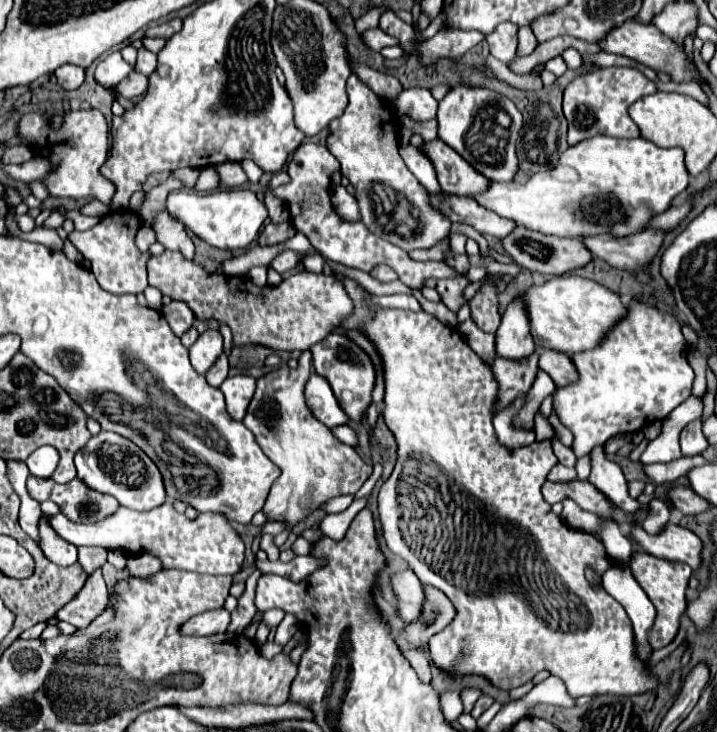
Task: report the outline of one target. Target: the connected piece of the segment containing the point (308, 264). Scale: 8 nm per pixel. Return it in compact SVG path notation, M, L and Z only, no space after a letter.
M319 253L307 255L303 260L304 268L313 273L322 273L324 258Z

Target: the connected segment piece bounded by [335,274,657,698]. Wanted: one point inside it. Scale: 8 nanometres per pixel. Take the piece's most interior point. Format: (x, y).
(453, 483)

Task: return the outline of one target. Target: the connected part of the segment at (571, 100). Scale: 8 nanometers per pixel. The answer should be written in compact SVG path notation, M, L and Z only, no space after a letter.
M627 66L597 68L577 76L567 84L567 90L563 94L563 112L569 122L569 146L597 134L615 136L615 138L639 138L639 128L629 118L627 108L635 100L653 94L655 90L657 90L655 84L647 80L647 76L641 70Z

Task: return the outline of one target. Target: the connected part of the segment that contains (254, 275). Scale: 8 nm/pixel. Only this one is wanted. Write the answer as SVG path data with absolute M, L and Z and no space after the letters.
M255 266L250 269L248 276L256 286L263 287L267 285L267 274L267 267Z

